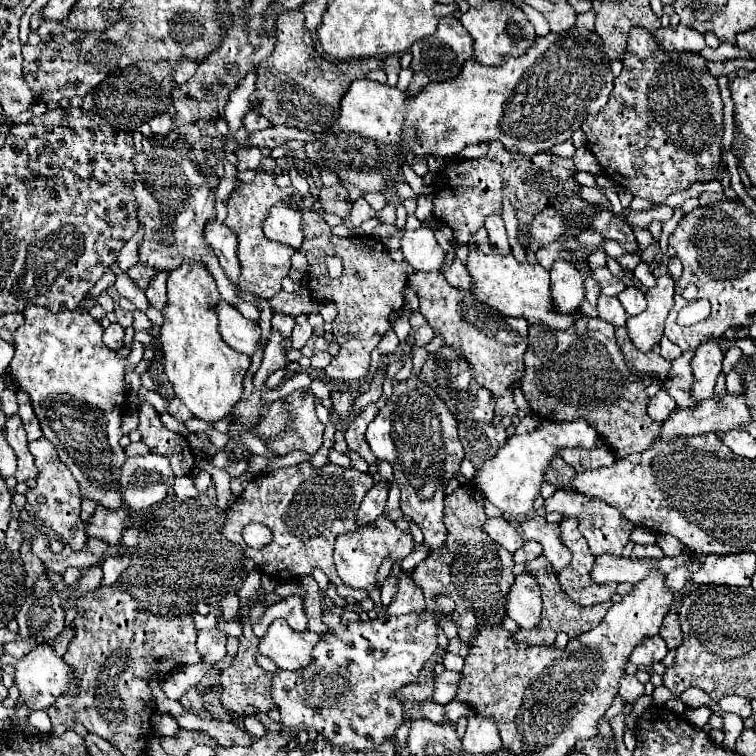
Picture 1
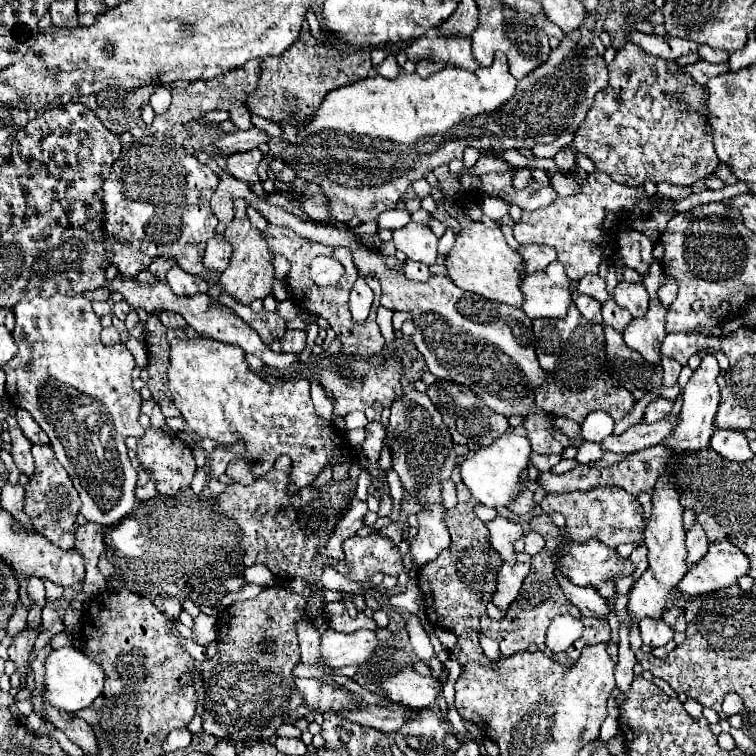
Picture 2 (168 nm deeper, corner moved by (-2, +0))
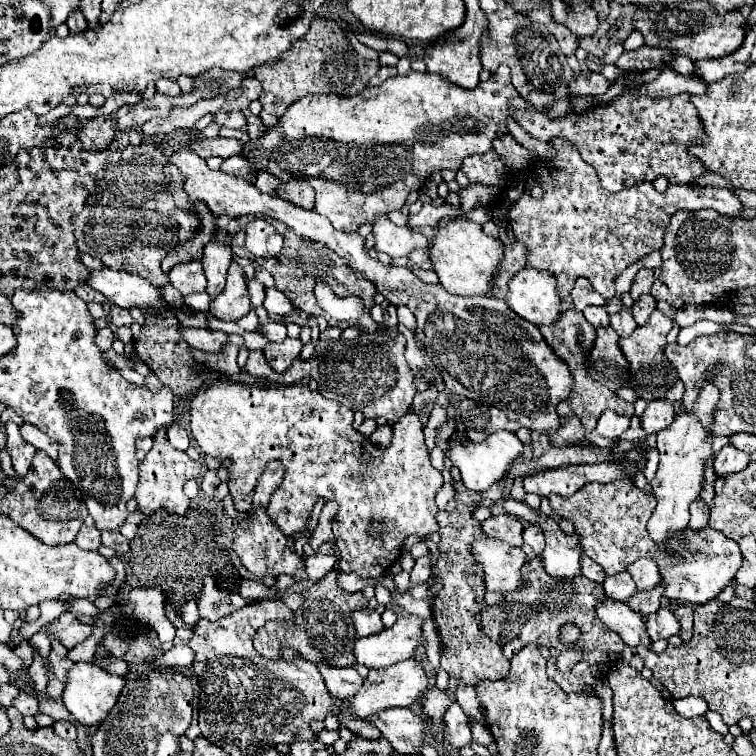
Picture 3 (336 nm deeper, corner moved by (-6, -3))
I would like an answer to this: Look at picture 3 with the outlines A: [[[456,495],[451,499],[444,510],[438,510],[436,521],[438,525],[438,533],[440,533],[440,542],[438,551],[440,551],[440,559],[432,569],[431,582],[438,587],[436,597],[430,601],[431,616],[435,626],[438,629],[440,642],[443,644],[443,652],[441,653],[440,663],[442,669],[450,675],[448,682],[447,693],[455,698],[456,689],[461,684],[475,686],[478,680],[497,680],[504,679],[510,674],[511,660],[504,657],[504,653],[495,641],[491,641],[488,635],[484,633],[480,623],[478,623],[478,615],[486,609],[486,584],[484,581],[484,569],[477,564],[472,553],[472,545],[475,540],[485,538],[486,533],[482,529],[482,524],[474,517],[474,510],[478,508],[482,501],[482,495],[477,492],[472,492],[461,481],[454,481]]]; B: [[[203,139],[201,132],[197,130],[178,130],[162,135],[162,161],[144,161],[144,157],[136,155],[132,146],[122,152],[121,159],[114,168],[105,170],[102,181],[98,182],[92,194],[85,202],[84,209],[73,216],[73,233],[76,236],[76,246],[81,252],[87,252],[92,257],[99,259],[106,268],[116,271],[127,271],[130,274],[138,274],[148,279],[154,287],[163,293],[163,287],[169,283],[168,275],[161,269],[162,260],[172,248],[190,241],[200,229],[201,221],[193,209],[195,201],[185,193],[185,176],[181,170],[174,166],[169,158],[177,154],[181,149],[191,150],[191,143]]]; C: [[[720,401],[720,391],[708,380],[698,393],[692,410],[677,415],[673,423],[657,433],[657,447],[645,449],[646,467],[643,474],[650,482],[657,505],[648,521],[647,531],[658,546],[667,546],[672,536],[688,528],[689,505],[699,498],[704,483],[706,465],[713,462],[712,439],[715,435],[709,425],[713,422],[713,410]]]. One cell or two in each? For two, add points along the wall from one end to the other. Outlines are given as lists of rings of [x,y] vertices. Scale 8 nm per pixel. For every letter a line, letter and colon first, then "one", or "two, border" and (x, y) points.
A: one
B: one
C: two, border (657, 447), (659, 463), (651, 481)

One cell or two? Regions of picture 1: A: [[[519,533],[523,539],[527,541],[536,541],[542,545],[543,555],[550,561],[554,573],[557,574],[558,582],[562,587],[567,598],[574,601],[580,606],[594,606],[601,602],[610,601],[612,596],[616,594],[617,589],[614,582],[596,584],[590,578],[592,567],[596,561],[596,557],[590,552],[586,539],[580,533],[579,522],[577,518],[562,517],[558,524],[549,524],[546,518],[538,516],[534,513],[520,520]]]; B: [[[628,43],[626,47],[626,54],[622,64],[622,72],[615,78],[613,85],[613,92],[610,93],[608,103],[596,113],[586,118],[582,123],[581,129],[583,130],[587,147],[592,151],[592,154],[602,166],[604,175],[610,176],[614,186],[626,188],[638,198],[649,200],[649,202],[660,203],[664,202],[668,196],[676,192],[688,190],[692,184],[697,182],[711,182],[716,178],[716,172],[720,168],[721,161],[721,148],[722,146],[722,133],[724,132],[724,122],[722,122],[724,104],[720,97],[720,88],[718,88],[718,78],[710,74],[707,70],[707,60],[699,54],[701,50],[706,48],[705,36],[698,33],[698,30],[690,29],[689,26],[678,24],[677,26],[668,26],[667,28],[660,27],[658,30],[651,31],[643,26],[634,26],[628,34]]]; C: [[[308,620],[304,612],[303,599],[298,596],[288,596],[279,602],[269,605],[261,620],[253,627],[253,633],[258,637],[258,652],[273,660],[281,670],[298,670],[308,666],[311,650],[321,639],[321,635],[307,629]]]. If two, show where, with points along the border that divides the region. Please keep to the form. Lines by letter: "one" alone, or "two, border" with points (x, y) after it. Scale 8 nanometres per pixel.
A: two, border (559, 524), (560, 541), (569, 552), (570, 560), (556, 573)
B: two, border (653, 31), (653, 37), (667, 50), (685, 50), (698, 53)
C: two, border (306, 629), (295, 629), (281, 617), (277, 617), (268, 625), (263, 636), (258, 638)

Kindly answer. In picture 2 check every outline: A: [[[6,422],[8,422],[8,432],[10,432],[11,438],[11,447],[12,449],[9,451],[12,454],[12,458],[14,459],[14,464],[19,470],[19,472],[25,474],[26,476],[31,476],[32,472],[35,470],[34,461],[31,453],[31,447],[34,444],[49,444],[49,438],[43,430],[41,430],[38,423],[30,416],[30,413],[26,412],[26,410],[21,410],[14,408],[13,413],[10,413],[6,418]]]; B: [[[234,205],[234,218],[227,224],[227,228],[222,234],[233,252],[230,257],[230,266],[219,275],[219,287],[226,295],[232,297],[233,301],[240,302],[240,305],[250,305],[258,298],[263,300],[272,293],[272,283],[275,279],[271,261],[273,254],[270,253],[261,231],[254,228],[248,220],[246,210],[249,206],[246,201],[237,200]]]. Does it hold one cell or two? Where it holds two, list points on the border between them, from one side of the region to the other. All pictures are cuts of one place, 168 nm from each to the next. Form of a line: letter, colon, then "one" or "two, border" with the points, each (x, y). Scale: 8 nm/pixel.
A: two, border (13, 412), (21, 432), (32, 444)
B: one

